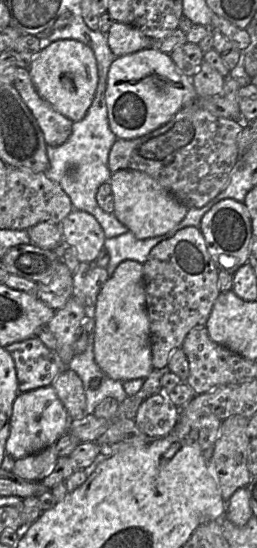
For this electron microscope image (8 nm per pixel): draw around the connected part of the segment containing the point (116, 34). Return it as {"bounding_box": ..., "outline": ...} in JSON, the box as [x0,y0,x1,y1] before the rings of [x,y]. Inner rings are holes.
{"bounding_box":[106,22,153,57],"outline":[[[114,22],[106,36],[116,57],[149,48],[153,41],[135,27],[121,22]]]}

